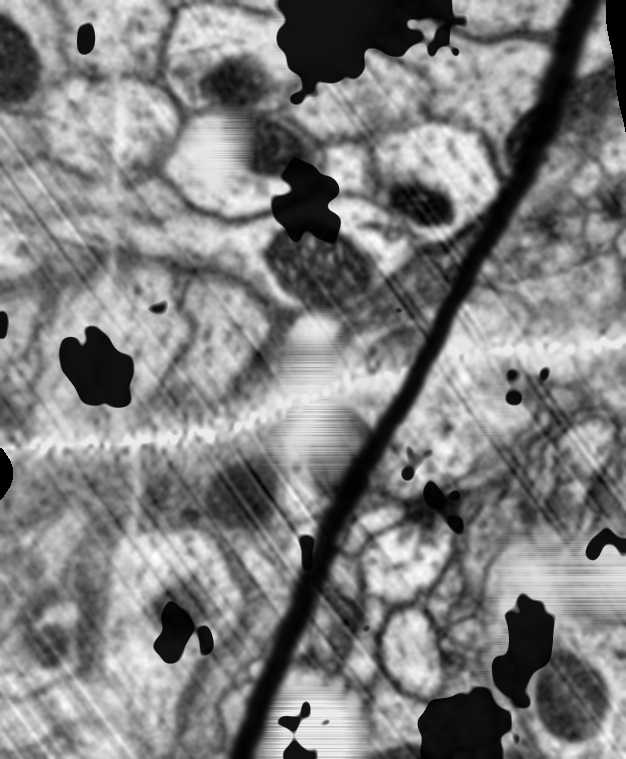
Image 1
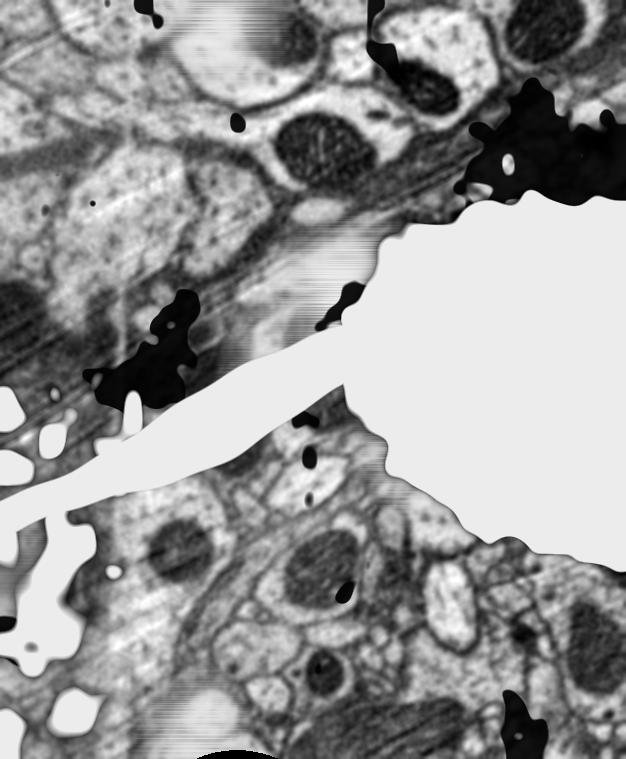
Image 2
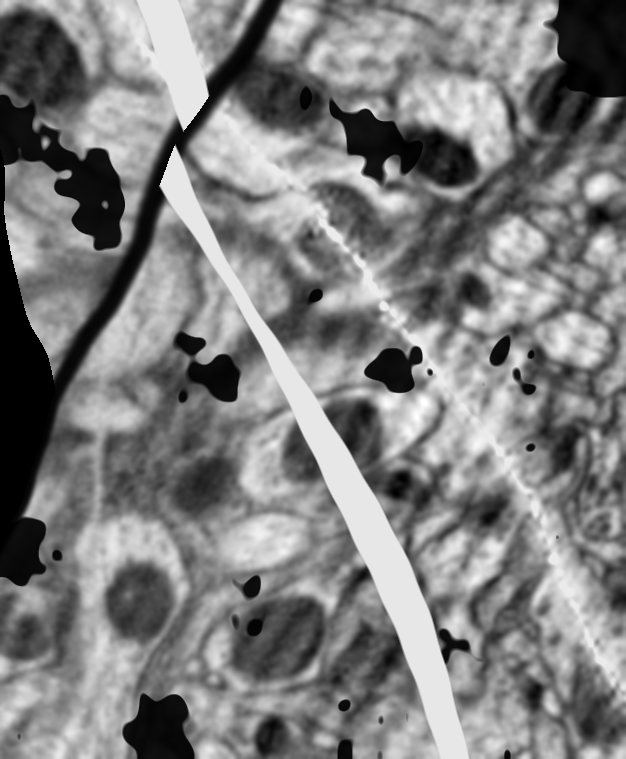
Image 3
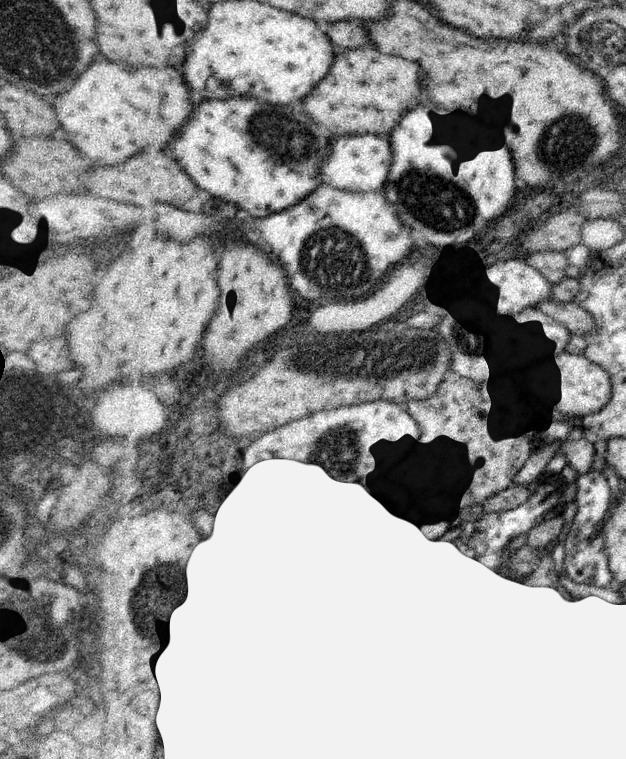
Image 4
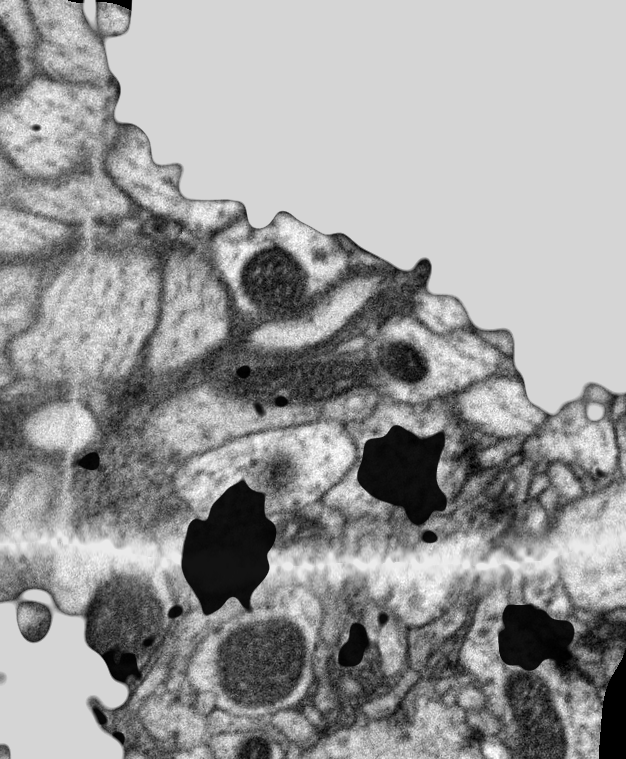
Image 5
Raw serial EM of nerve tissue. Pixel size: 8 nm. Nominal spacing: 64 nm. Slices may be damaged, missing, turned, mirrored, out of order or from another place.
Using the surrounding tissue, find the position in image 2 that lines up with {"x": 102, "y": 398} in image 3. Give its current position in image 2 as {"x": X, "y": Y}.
{"x": 123, "y": 295}

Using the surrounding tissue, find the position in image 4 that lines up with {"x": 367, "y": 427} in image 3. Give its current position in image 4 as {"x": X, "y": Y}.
{"x": 352, "y": 448}

